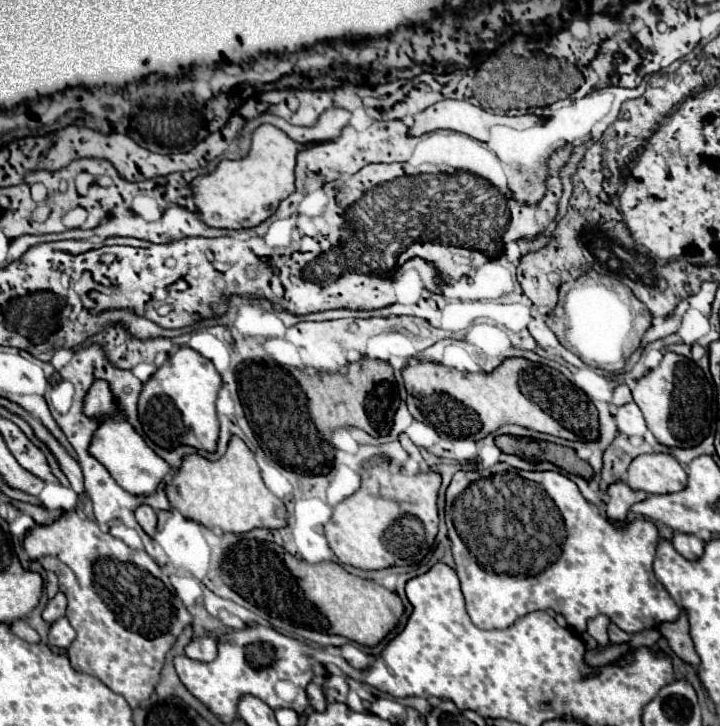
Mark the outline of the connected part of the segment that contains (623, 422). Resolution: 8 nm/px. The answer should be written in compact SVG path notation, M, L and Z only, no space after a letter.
M628 402L618 408L616 426L626 436L644 436L646 422L644 422L644 416L642 416L640 408L636 406L636 402Z

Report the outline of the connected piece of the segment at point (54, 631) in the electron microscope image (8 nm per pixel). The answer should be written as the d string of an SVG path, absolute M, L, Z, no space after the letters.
M62 616L54 624L50 624L50 632L48 632L50 646L64 650L64 648L68 648L68 644L72 644L74 638L76 638L76 630L70 626L66 616Z

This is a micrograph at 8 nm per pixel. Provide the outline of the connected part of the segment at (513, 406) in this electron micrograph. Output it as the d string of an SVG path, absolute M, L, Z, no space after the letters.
M506 358L490 374L460 372L444 364L418 362L406 366L402 378L408 390L406 406L410 414L452 438L466 436L480 440L506 422L566 440L586 442L598 438L598 412L594 404L590 408L588 396L562 372L526 358Z

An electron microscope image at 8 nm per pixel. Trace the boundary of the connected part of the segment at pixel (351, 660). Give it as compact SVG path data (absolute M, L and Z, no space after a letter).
M344 644L344 646L340 646L340 650L342 650L342 658L344 658L350 666L354 666L354 668L366 668L366 666L368 666L368 656L366 656L358 646L354 646L354 644Z

